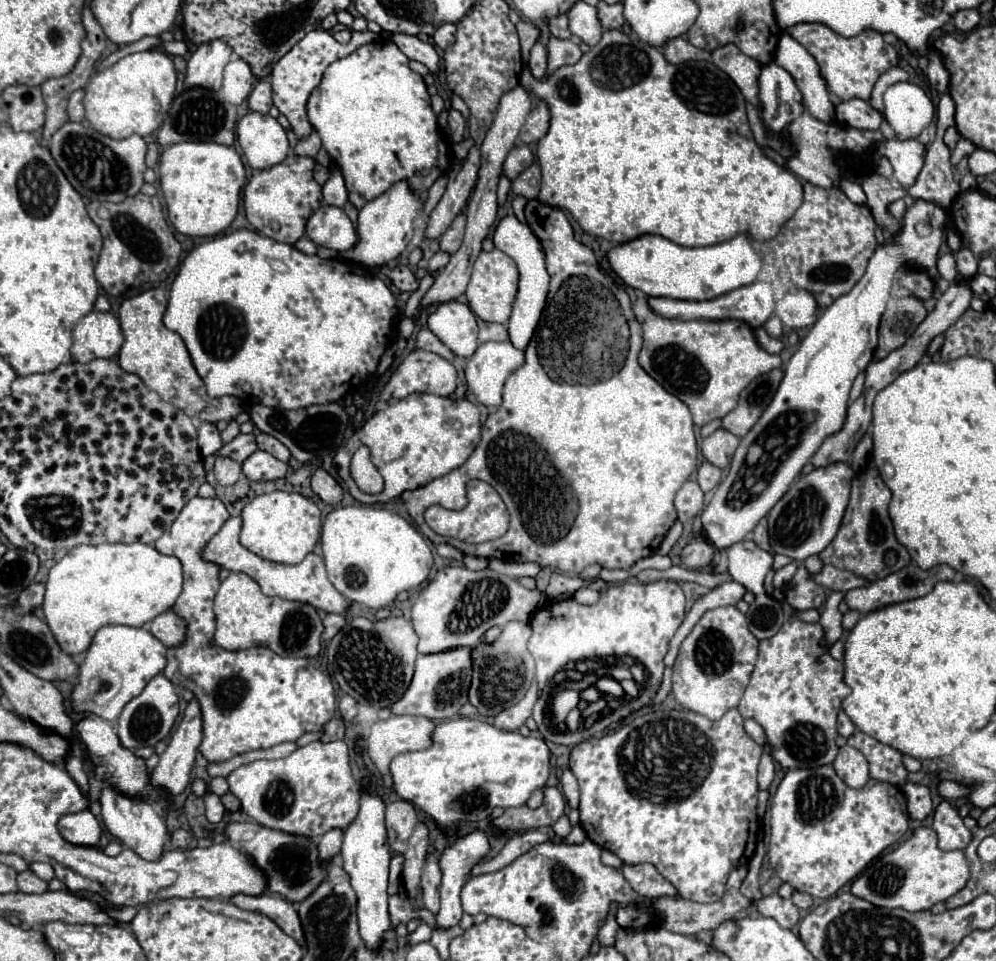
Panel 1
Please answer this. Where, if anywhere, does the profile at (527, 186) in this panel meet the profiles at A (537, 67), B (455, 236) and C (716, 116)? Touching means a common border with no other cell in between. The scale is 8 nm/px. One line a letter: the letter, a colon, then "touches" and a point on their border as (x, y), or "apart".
A: apart
B: apart
C: touches (540, 178)

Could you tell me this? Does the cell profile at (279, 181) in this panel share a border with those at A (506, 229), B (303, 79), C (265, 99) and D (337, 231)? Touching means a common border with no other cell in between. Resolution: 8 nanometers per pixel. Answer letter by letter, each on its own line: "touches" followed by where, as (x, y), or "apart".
A: apart
B: apart
C: apart
D: touches (309, 217)

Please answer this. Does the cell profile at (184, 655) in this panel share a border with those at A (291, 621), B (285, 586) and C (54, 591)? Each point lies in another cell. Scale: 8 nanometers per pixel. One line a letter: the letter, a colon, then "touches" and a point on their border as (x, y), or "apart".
A: touches (263, 646)
B: touches (209, 541)
C: touches (181, 566)

